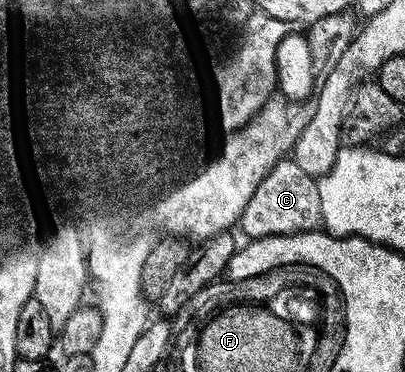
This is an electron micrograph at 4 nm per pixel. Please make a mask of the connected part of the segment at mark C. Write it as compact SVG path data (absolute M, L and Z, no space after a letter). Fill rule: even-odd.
M293 159L278 161L261 179L253 197L245 203L239 217L238 228L243 229L244 238L293 235L318 230L321 225L321 199L316 178L309 176Z

